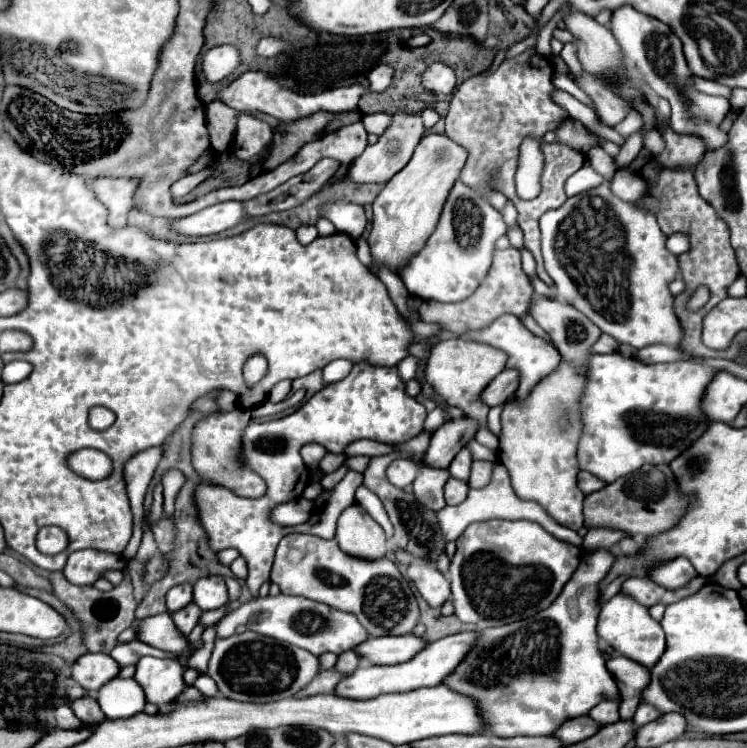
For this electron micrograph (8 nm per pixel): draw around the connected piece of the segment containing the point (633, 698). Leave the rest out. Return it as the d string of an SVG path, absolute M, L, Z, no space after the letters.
M611 657L607 659L607 669L611 671L613 679L617 681L617 687L621 691L621 707L619 707L619 715L621 719L631 719L635 713L635 707L639 705L639 695L643 691L643 687L649 683L649 671L627 659L627 657Z

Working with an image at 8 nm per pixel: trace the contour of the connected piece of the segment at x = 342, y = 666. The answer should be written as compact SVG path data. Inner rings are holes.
M345 651L345 653L341 653L339 655L339 659L337 659L337 665L333 667L337 673L341 673L341 675L351 675L355 669L357 669L357 665L359 665L359 657L355 655L355 651Z

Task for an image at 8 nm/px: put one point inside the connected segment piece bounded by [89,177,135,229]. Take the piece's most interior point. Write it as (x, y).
(116, 194)

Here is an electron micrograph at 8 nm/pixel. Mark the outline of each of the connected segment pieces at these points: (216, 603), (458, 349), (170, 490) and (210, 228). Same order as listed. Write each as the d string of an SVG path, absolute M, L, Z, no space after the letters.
M207 575L195 581L193 585L193 601L203 609L215 609L227 603L227 585L221 575Z
M455 337L455 339L447 339L437 343L431 349L431 355L427 359L427 371L425 371L425 379L427 383L451 405L451 407L459 407L465 411L467 417L475 419L481 427L487 425L485 417L489 407L485 403L481 403L479 399L479 391L483 387L487 387L487 383L501 373L505 367L505 355L499 349L493 349L489 345L477 343L473 339L465 339L465 337Z
M169 469L169 471L165 471L163 473L163 477L161 477L161 483L163 483L163 495L165 495L165 513L167 513L167 517L171 517L173 515L173 503L175 503L175 495L177 495L177 491L179 491L179 487L183 485L183 481L185 481L185 477L183 477L183 473L181 471L177 471L177 469Z
M223 201L213 207L205 207L193 215L175 219L169 227L187 237L201 237L201 235L215 235L225 229L235 227L245 219L243 205L239 201Z

